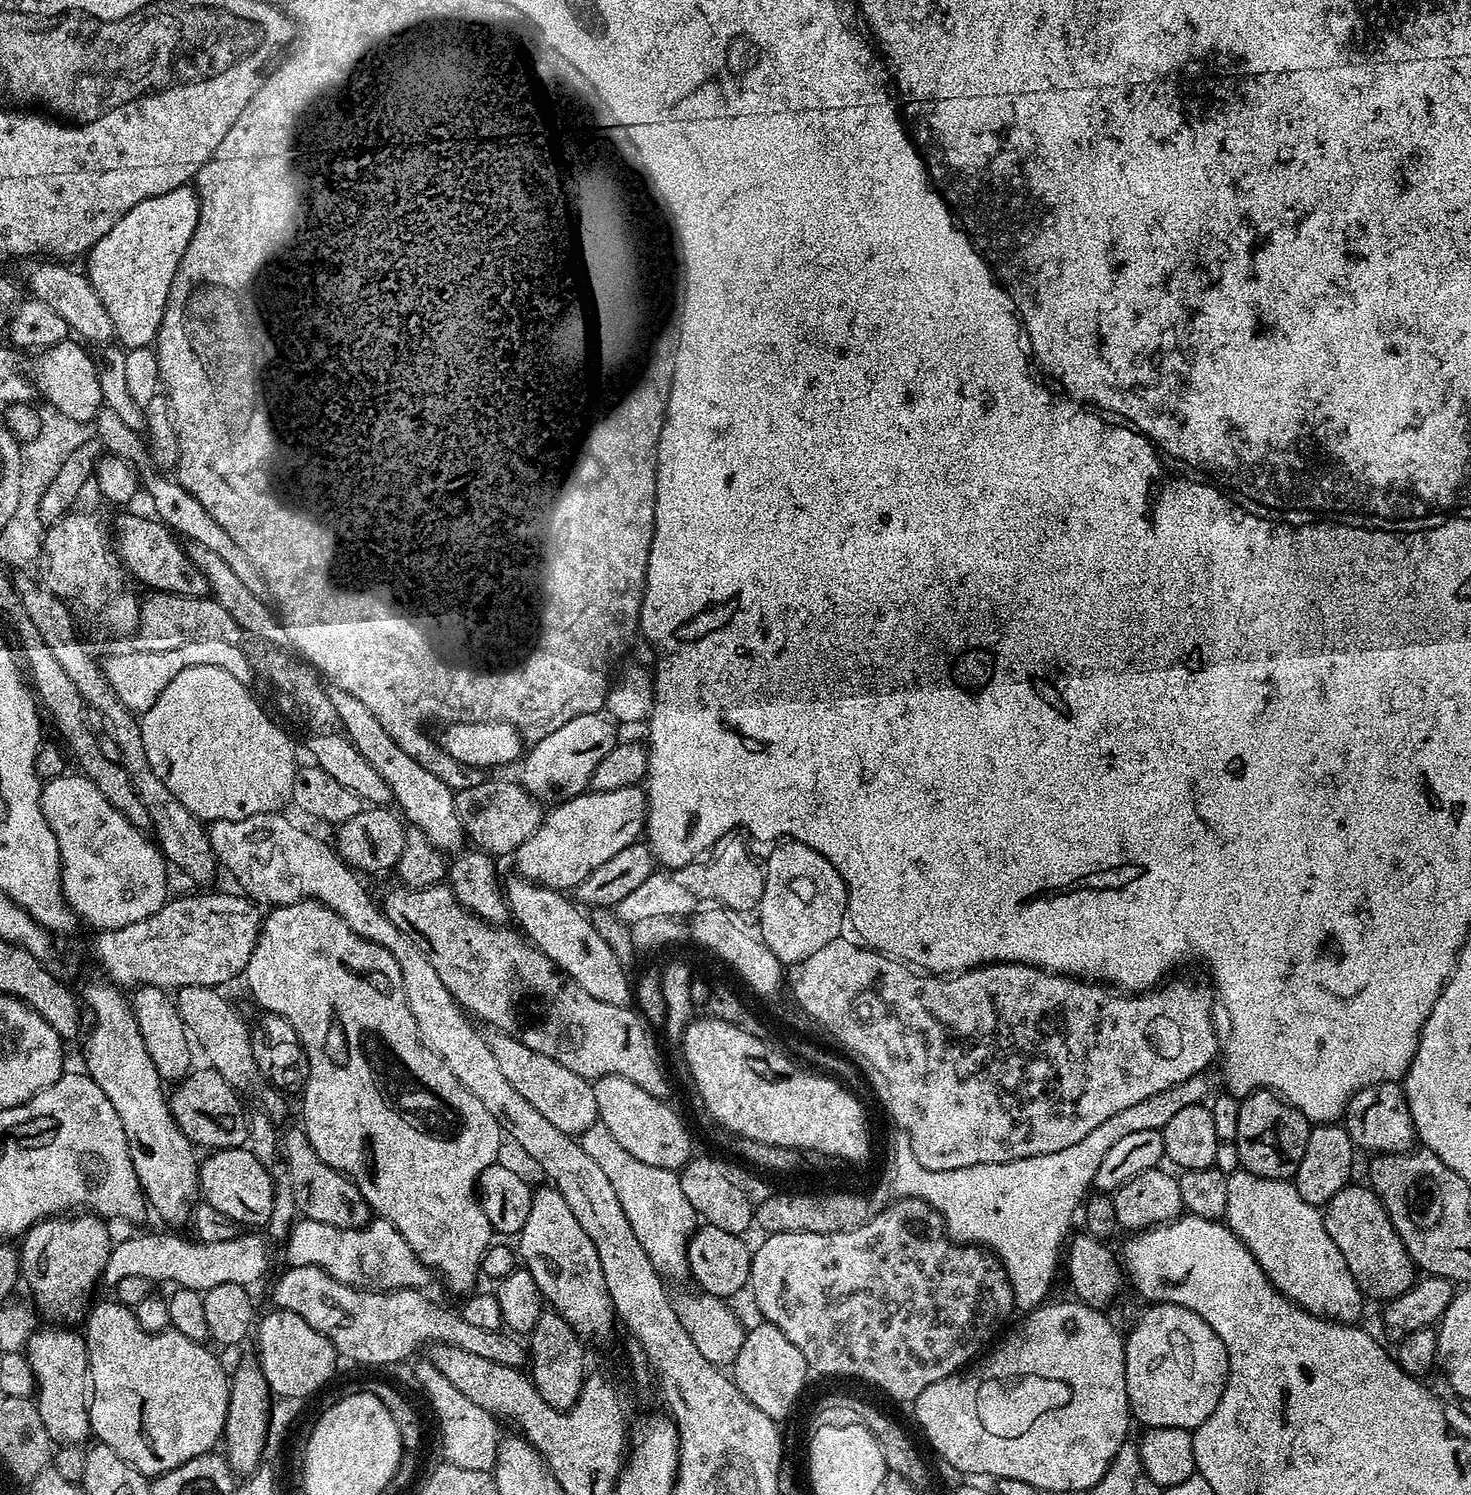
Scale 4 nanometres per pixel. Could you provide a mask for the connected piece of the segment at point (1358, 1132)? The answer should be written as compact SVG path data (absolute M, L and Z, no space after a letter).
M1394 1080L1371 1084L1368 1088L1354 1093L1344 1109L1342 1127L1347 1130L1353 1145L1360 1147L1361 1144L1368 1154L1411 1152L1415 1145L1412 1143L1417 1143L1418 1140L1404 1089Z

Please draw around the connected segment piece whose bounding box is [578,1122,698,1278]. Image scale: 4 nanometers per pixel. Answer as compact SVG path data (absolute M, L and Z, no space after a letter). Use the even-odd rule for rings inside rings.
M599 1122L581 1132L578 1139L582 1150L586 1150L586 1154L602 1166L606 1178L610 1178L610 1186L614 1186L614 1194L618 1194L618 1202L622 1202L622 1210L656 1271L665 1278L685 1275L688 1272L688 1239L698 1227L698 1217L686 1194L682 1194L679 1175L670 1168L638 1162L634 1154L622 1150L622 1146L614 1142L614 1134Z

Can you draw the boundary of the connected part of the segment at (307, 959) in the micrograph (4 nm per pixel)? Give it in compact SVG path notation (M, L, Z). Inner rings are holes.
M314 898L299 900L296 904L281 904L269 912L272 913L269 916L267 913L263 917L260 936L256 939L256 945L250 954L250 962L246 969L248 988L252 991L253 998L264 1007L265 1013L286 1018L290 1026L294 1026L300 1044L304 1047L308 1059L308 1075L302 1089L302 1097L304 1096L302 1127L310 1138L310 1146L314 1146L314 1154L318 1154L322 1162L326 1162L331 1168L353 1180L373 1213L377 1217L389 1220L395 1226L398 1234L402 1234L402 1238L410 1242L410 1250L418 1254L418 1258L428 1269L433 1273L441 1272L444 1275L450 1291L471 1293L477 1287L476 1276L481 1275L482 1258L494 1240L492 1224L486 1218L478 1199L478 1185L482 1170L486 1170L501 1159L500 1124L494 1118L494 1114L490 1114L490 1110L482 1106L479 1098L474 1098L474 1094L470 1094L470 1090L466 1090L466 1086L462 1086L462 1082L454 1078L454 1070L450 1070L450 1066L446 1066L446 1062L442 1062L438 1053L422 1038L418 1022L414 1022L414 1014L410 1014L410 1006L406 1002L406 990L402 986L402 970L398 970L398 962L394 962L394 954L390 954L390 950L386 950L380 944L363 940L350 926L346 926L346 922L337 912L324 904L319 904Z

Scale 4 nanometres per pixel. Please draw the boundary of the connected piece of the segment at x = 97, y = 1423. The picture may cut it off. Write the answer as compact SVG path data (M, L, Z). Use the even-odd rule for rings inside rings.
M109 1298L101 1304L96 1304L87 1309L86 1319L83 1321L82 1335L86 1342L86 1350L88 1351L88 1383L90 1385L90 1399L88 1401L88 1427L91 1435L97 1441L106 1446L110 1446L110 1450L114 1450L114 1454L118 1454L118 1458L122 1458L126 1462L130 1462L130 1466L134 1466L134 1470L138 1470L142 1475L149 1478L155 1478L164 1472L174 1470L178 1466L182 1466L182 1462L190 1462L190 1458L198 1458L202 1454L213 1451L221 1443L224 1435L224 1426L226 1424L228 1391L229 1391L229 1373L224 1372L220 1365L219 1355L215 1351L213 1353L199 1340L191 1340L186 1338L186 1334L178 1334L171 1330L162 1332L147 1332L142 1330L142 1326L138 1326L138 1318L135 1311L127 1304L121 1304L115 1299Z

